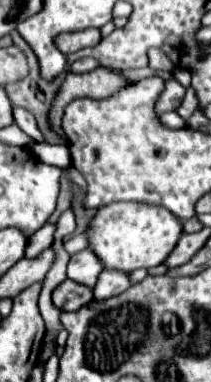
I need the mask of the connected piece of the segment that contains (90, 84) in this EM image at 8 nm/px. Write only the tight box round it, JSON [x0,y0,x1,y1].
[49,66,131,142]

